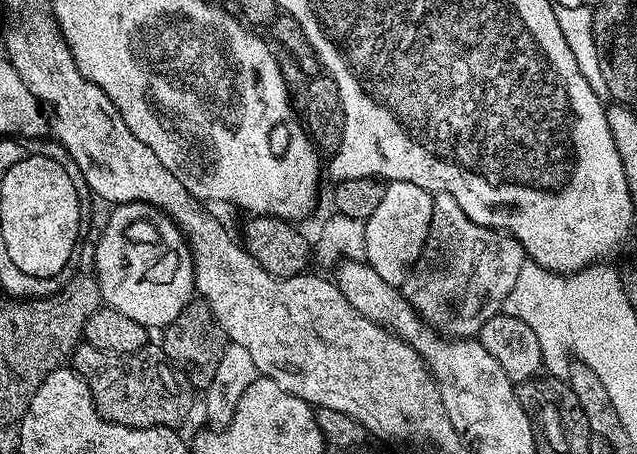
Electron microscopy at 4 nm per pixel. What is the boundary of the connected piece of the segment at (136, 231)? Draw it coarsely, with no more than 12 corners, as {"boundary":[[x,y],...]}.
{"boundary":[[113,209],[94,244],[102,303],[162,330],[195,295],[182,231]]}

